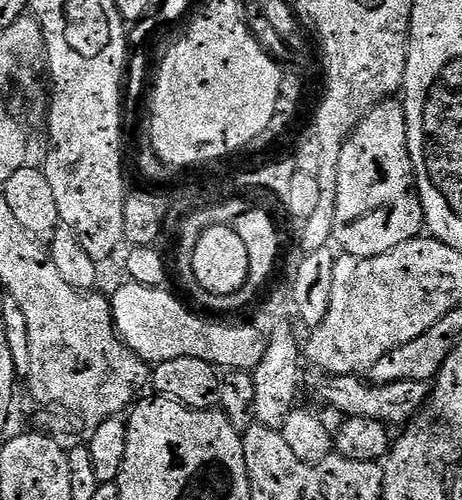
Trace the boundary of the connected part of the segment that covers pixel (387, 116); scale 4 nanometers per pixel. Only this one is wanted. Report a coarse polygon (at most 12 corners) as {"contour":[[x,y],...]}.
{"contour":[[403,101],[342,148],[332,237],[382,256],[421,237]]}

